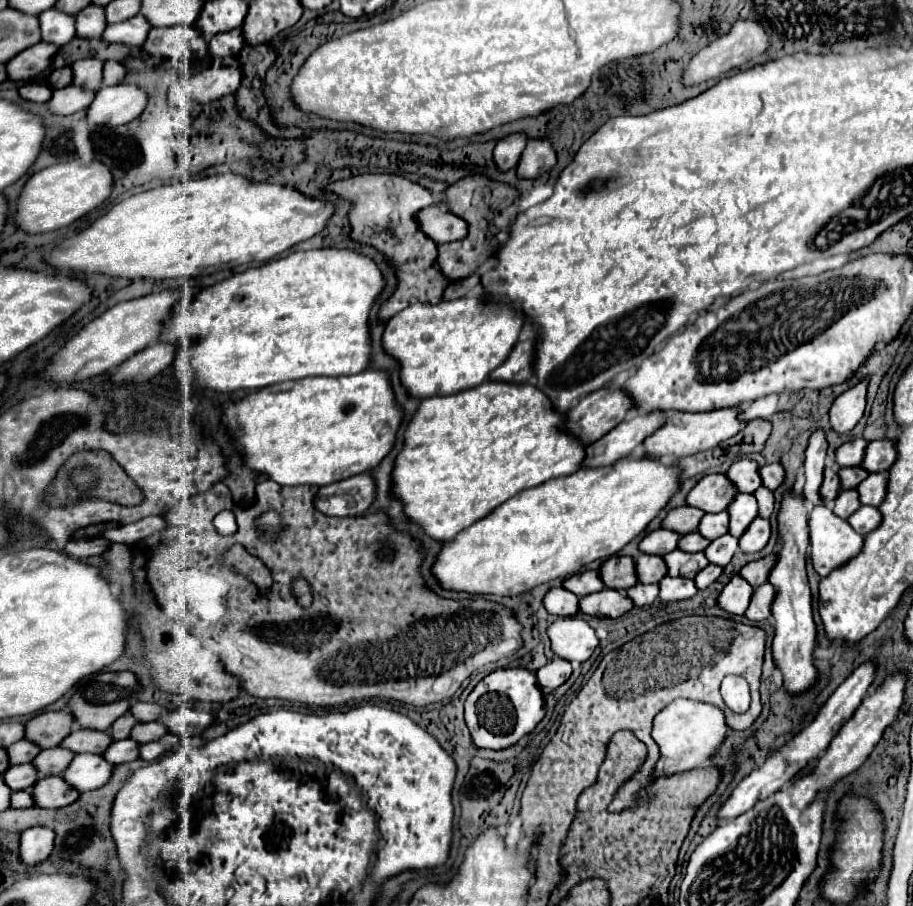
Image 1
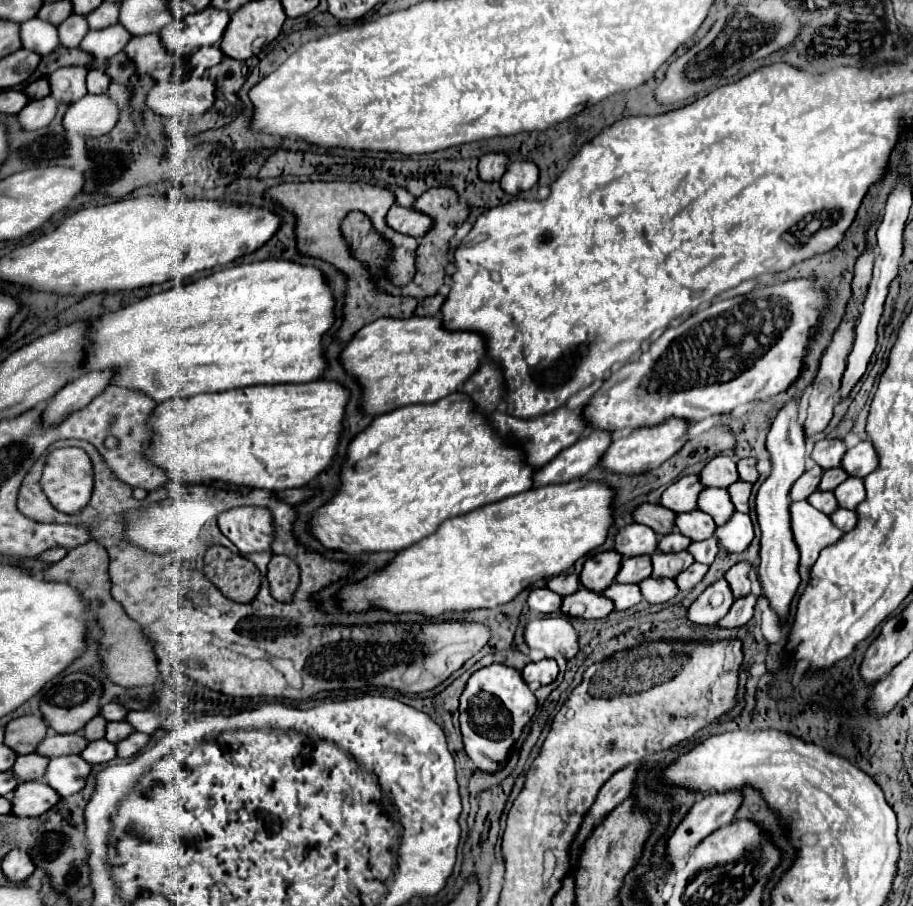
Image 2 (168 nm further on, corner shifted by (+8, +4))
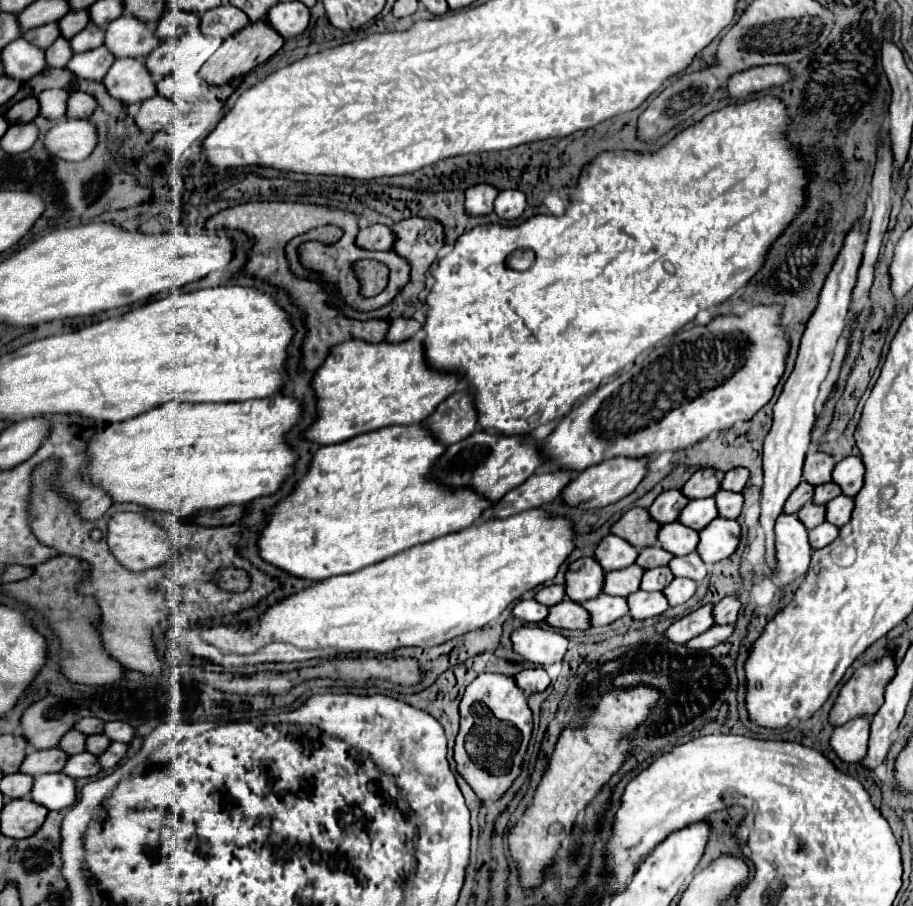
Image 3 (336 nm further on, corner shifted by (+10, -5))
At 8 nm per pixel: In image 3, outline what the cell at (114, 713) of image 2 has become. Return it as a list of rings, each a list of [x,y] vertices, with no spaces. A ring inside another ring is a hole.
[[[81,718],[79,722],[75,722],[73,728],[87,734],[87,736],[101,734],[103,732],[103,720],[99,720],[99,718]]]

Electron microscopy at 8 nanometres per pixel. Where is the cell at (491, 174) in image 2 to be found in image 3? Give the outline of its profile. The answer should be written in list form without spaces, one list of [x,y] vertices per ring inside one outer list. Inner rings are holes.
[[[479,184],[465,190],[465,214],[489,216],[493,212],[495,198],[497,198],[497,188],[489,184]]]

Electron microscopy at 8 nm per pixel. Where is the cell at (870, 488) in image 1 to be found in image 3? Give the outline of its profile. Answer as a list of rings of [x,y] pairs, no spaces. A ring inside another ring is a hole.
[[[837,496],[837,498],[833,498],[827,506],[825,506],[825,510],[827,510],[827,514],[825,514],[825,520],[827,522],[831,522],[833,526],[845,526],[847,522],[849,522],[849,518],[851,518],[851,510],[853,510],[853,498],[849,498],[849,496]]]

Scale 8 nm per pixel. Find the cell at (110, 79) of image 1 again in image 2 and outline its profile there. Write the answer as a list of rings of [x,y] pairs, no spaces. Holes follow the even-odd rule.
[[[91,69],[87,75],[87,91],[89,93],[107,93],[109,87],[109,77],[105,71]]]

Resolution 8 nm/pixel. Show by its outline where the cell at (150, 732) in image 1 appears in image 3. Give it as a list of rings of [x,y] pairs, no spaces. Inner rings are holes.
[[[95,734],[95,736],[87,736],[85,750],[91,752],[91,754],[95,754],[95,756],[101,756],[107,750],[109,744],[111,744],[111,740],[105,734]]]

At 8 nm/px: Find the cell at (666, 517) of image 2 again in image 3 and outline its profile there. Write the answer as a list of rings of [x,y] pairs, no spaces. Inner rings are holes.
[[[631,508],[611,526],[611,532],[641,550],[657,544],[659,524],[649,516],[645,508]]]

